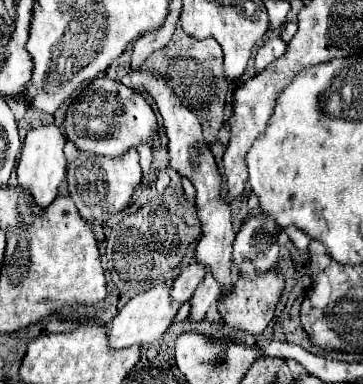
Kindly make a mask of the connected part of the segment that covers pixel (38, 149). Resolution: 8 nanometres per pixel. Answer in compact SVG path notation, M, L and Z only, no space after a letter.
M54 124L41 125L37 129L31 129L23 141L21 157L17 163L19 187L25 189L33 197L35 205L41 209L49 207L55 201L57 191L59 191L61 183L65 181L65 169L67 169L65 153L63 153L65 143L67 143L67 139L65 139L63 131Z

